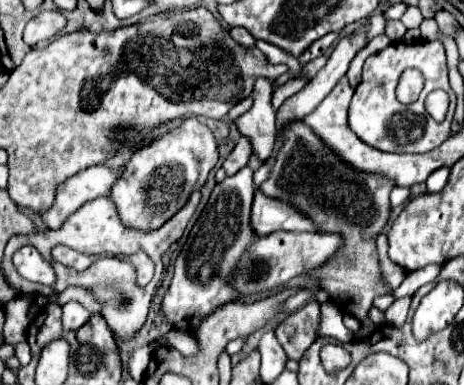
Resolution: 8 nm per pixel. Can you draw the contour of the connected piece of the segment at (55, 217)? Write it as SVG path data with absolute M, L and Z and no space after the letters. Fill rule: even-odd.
M105 165L89 167L73 177L69 177L57 191L55 203L41 217L49 229L59 229L83 203L111 193L111 187L119 179L119 171Z

